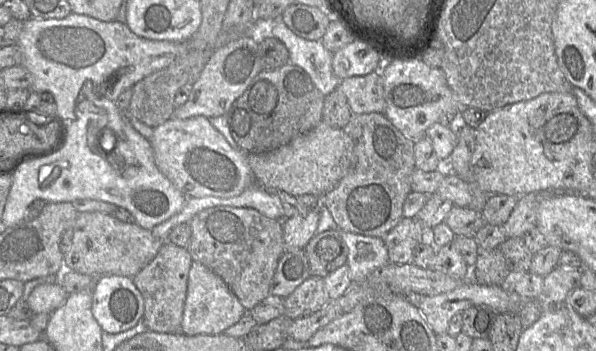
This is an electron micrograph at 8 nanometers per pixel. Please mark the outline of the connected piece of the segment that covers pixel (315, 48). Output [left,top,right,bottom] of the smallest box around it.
[264,19,341,96]

